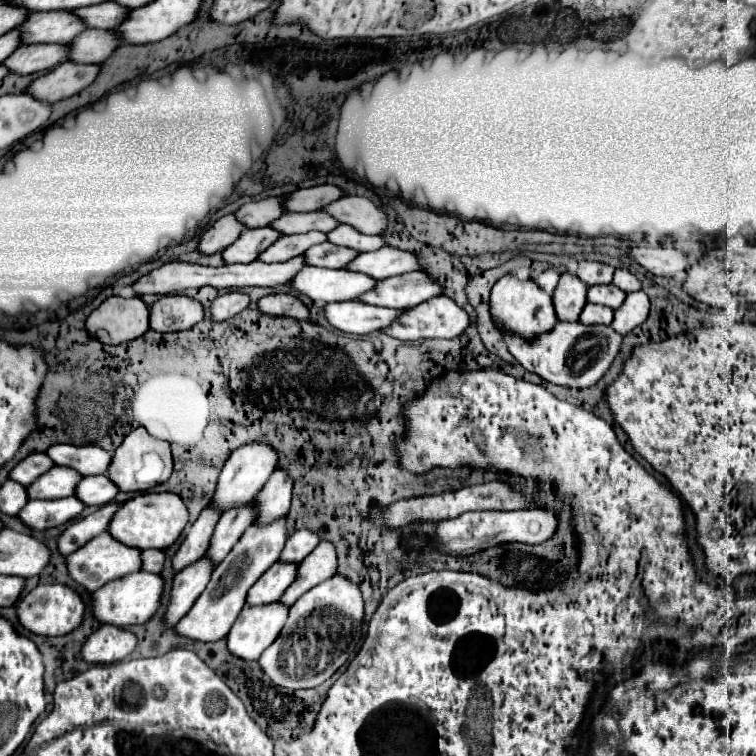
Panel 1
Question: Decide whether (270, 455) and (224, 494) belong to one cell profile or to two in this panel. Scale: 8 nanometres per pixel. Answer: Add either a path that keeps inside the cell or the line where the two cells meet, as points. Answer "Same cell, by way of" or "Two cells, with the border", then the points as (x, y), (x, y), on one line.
Same cell, by way of (247, 472)

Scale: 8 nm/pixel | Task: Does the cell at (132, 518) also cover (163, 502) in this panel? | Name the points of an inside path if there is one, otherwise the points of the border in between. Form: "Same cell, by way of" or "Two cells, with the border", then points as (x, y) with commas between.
Same cell, by way of (150, 512)

